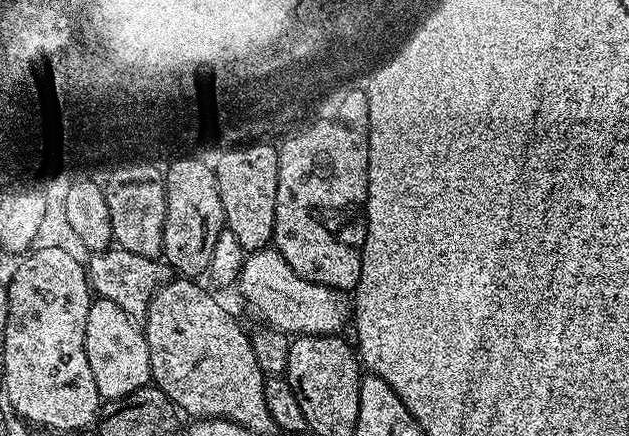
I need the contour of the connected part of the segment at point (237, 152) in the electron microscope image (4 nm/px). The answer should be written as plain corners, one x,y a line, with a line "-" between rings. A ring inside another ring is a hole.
269,143
242,144
229,147
215,161
219,199
223,199
225,227
245,251
266,248
272,242
275,227
275,195
279,183
277,149

